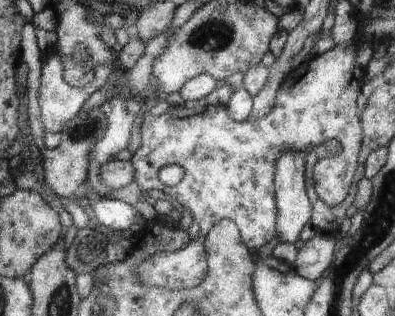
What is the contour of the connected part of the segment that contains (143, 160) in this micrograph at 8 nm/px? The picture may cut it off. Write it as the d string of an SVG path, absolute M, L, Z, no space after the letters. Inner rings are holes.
M351 43L345 44L345 46L334 46L332 49L329 49L322 55L317 55L313 58L307 58L293 71L287 74L283 84L281 84L279 90L277 91L277 98L275 99L275 106L273 107L273 110L271 110L267 116L264 116L263 118L257 118L257 120L247 119L245 122L237 122L234 118L231 118L231 115L227 112L226 106L207 104L202 107L196 106L191 108L178 106L170 107L165 113L157 116L146 114L146 117L143 120L141 126L141 145L131 158L133 166L135 166L135 170L137 172L136 182L138 183L138 186L141 188L141 190L161 190L161 192L164 192L172 199L172 204L175 206L182 206L183 208L189 210L193 216L195 226L195 240L192 239L191 242L187 244L187 246L170 249L167 254L163 252L163 254L151 255L151 258L143 260L139 266L135 267L135 273L139 274L139 280L141 280L141 282L143 282L147 288L149 288L149 286L157 286L157 288L190 289L199 286L199 284L203 282L203 279L207 278L208 273L207 248L205 247L206 238L209 236L211 229L214 229L215 226L219 224L219 222L225 221L226 219L233 220L233 222L237 223L237 226L240 228L240 233L242 234L243 242L246 243L247 248L254 253L256 253L257 249L261 248L261 246L269 244L269 242L271 242L275 236L277 237L278 199L276 198L276 172L278 169L279 158L283 158L283 154L287 154L287 152L301 152L301 154L308 155L312 150L315 150L317 146L321 146L323 142L331 139L337 140L337 142L341 144L341 150L339 150L339 154L337 154L337 156L331 156L331 158L325 157L323 160L319 161L317 166L315 166L313 176L315 192L317 192L319 198L323 200L323 204L327 206L327 208L341 204L345 196L352 192L352 180L354 170L356 169L357 155L359 154L362 137L359 120L357 120L357 116L355 116L355 112L357 112L357 108L355 108L355 98L357 98L357 90L359 90L359 82L361 82L363 70L360 68L360 66L355 64L355 51L356 49L353 48L353 43ZM170 164L178 164L181 166L181 168L184 170L184 176L177 185L166 186L163 184L163 182L161 182L161 178L159 178L159 172L161 172L161 168Z

